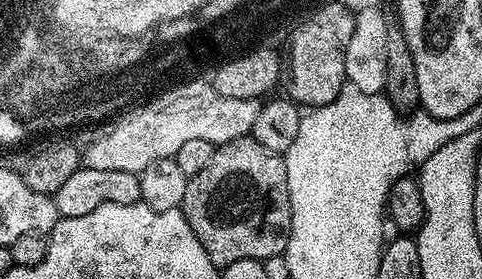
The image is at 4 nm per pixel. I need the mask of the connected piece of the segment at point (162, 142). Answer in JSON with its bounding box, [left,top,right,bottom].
[84,79,261,175]

